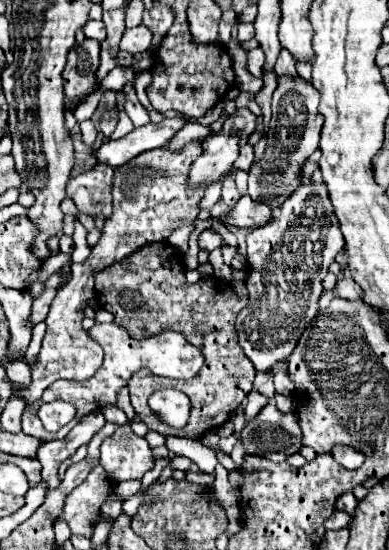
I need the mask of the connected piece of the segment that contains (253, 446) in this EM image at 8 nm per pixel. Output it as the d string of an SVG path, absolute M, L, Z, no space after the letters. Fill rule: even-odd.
M269 402L257 418L249 420L245 424L245 428L241 430L241 438L243 438L243 446L247 450L247 454L259 454L263 458L269 458L273 462L283 462L287 456L291 454L297 454L303 446L301 438L301 428L299 428L299 422L297 422L297 416L295 414L283 414L281 410L277 410L275 402Z

